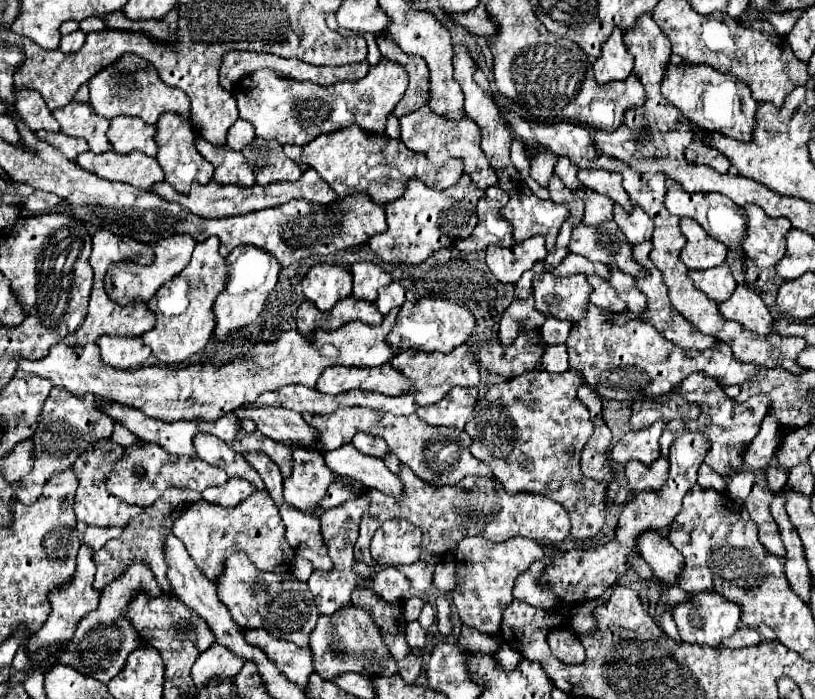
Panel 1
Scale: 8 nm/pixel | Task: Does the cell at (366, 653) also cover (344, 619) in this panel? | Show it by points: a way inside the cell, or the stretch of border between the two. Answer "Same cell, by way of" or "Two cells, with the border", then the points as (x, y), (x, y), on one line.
Same cell, by way of (351, 635)

